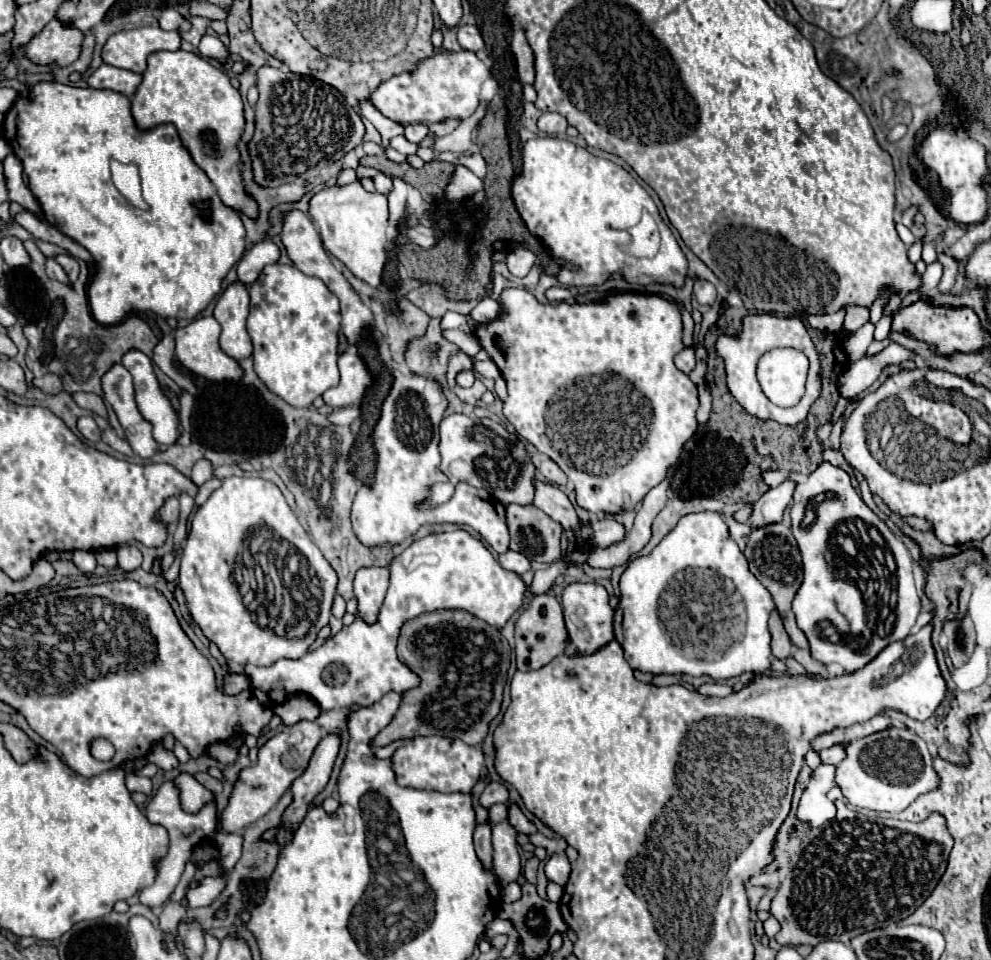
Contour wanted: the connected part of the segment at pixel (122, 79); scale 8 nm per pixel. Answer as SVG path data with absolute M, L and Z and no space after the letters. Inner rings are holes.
M103 63L97 71L93 71L93 75L89 75L87 85L93 87L93 89L111 89L111 91L123 93L127 97L133 97L141 79L143 77L133 73L133 71L117 69L117 67L111 67L111 65Z

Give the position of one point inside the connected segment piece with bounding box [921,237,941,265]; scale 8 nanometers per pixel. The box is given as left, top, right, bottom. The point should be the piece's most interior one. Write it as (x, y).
(929, 254)

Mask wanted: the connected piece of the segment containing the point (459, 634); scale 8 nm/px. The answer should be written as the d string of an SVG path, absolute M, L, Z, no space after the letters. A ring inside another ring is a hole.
M441 609L421 613L401 627L397 655L421 683L401 695L397 713L391 723L377 733L371 745L385 747L393 741L419 735L443 735L461 739L467 745L481 743L487 735L489 721L501 709L511 655L507 639L495 627L467 611Z

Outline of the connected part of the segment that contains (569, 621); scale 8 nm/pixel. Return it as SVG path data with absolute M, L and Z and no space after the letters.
M571 583L563 589L561 595L565 627L569 635L569 653L575 655L593 655L611 643L614 637L613 616L614 610L609 604L607 591L597 583Z

